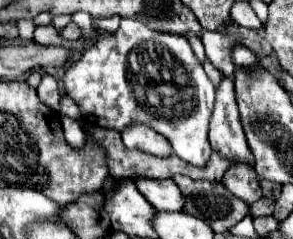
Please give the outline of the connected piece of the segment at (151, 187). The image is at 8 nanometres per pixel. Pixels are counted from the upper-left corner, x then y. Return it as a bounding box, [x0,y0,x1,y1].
[136,177,184,211]

